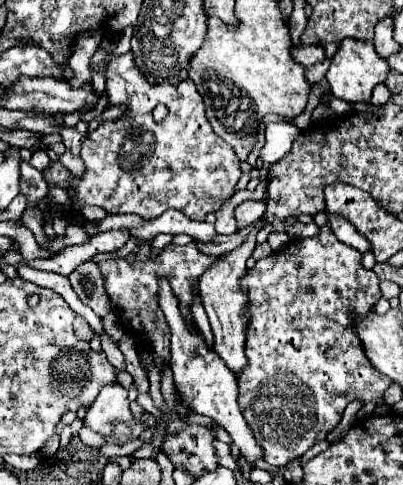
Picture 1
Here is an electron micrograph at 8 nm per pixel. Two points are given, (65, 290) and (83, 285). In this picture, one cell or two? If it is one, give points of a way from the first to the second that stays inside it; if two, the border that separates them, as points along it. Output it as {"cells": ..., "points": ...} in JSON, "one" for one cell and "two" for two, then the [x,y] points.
{"cells":"two","points":[[68,277],[78,298],[86,306],[89,306],[101,319]]}

